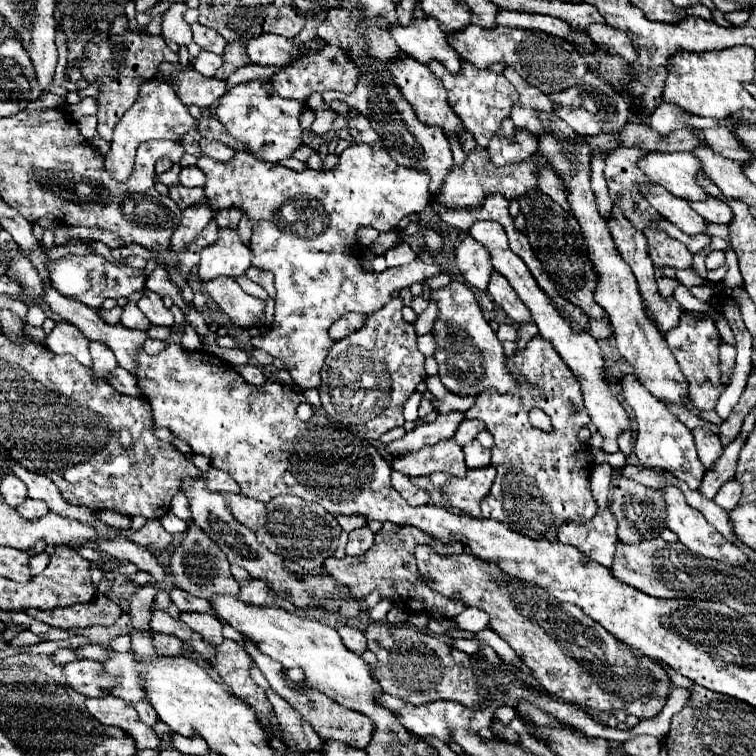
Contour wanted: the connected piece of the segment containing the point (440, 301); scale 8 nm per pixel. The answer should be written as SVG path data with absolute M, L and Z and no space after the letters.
M448 283L436 291L430 289L426 297L438 305L438 317L430 331L436 337L434 359L438 363L438 377L444 387L460 397L478 395L482 387L494 387L500 393L512 391L516 379L506 369L502 343L496 339L496 333L484 319L474 291L466 283Z

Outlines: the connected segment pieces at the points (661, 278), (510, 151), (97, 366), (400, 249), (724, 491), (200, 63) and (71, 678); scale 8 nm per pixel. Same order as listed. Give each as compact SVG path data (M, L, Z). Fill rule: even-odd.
M655 268L654 274L658 291L663 297L671 296L675 288L680 285L677 279L669 279L665 277L660 269Z
M506 119L486 149L492 161L502 167L508 163L520 163L526 157L534 155L536 145L536 135L528 133L526 129L516 129L516 125L512 125L512 119Z
M92 341L92 343L90 343L90 355L92 355L92 359L94 359L92 371L94 371L98 377L108 377L108 373L118 365L112 349L110 349L106 343Z
M402 243L402 245L398 245L398 247L388 249L384 257L386 257L388 267L402 267L402 265L412 263L412 261L416 259L416 253L414 253L406 243Z
M732 479L732 481L728 481L728 483L724 483L724 485L720 487L720 491L716 493L714 501L716 501L722 509L730 511L730 509L734 509L734 507L740 503L740 495L742 495L742 487L740 487L740 483L738 483L736 479Z
M200 51L200 55L196 57L196 63L194 63L194 69L206 77L214 77L214 73L220 65L222 65L220 55L210 53L210 51Z
M80 659L80 661L68 663L64 667L64 673L68 677L68 683L78 693L86 693L86 697L98 697L98 683L106 675L106 669L102 661Z

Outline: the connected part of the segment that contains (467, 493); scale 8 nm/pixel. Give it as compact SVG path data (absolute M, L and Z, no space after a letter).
M492 465L482 469L472 469L466 473L466 477L462 479L454 477L450 483L440 487L442 497L454 507L460 507L462 511L466 511L466 515L482 517L480 501L490 493L494 477L496 477L496 469Z

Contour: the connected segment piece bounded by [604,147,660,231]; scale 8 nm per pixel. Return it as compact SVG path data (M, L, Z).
M618 147L608 153L606 157L606 183L608 183L608 193L612 203L642 231L646 225L658 227L660 215L656 215L652 205L640 197L636 191L636 183L650 183L648 177L642 177L638 169L640 157L646 153L640 149L628 149L628 147Z

